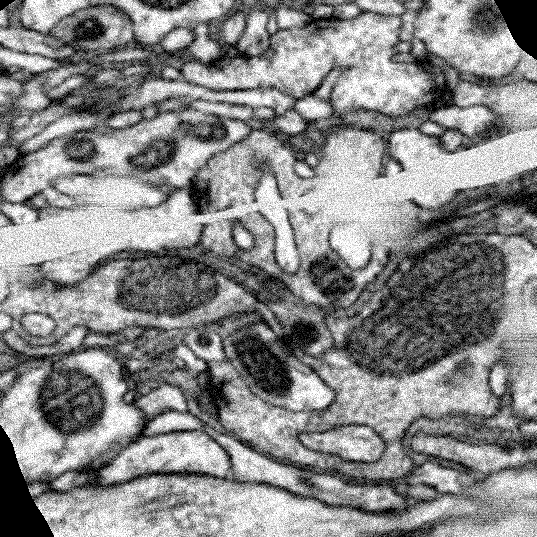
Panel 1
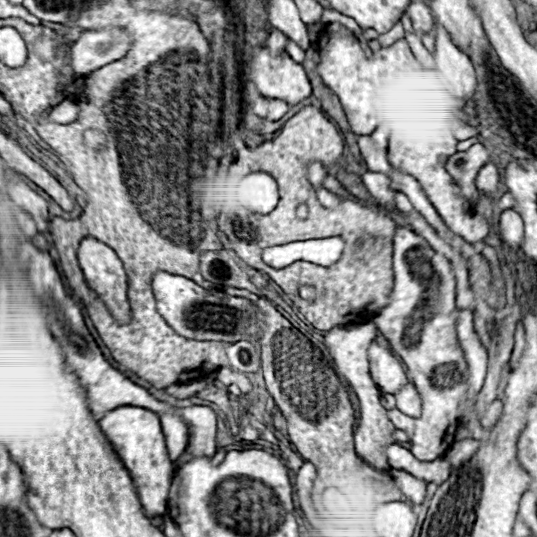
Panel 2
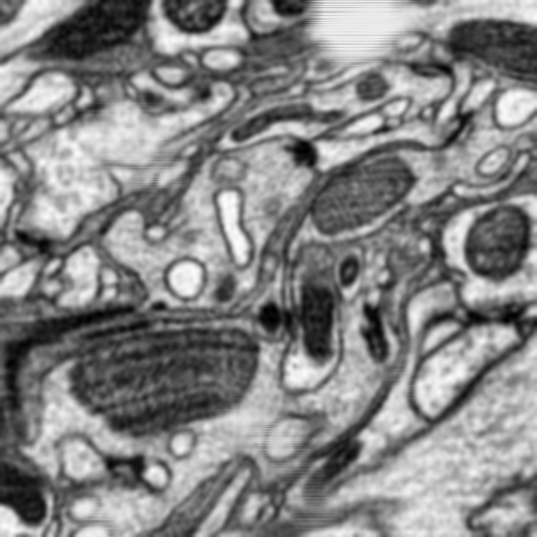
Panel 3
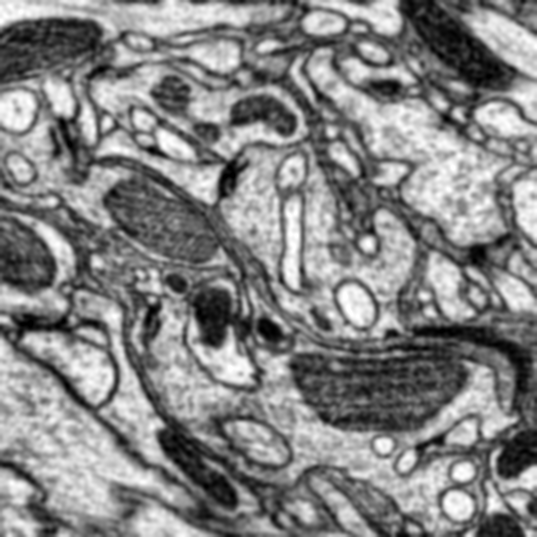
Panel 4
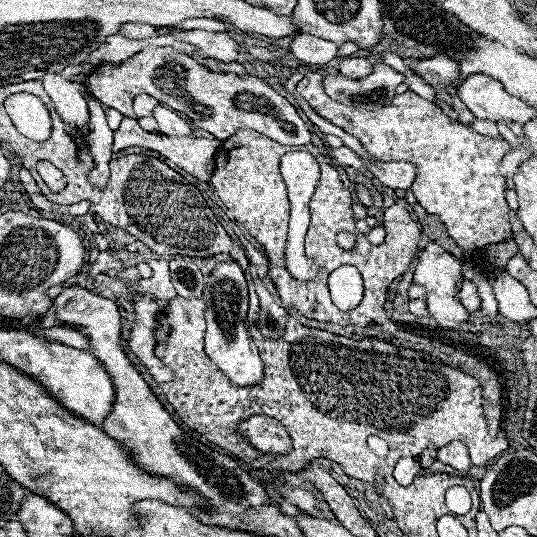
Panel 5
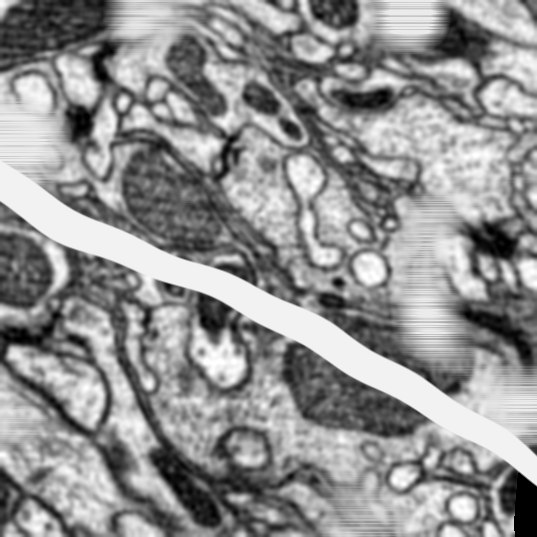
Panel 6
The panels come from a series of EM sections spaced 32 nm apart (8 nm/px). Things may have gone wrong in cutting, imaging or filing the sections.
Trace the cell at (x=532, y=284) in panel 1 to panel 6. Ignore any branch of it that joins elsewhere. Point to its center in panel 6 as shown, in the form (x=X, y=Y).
(x=460, y=462)

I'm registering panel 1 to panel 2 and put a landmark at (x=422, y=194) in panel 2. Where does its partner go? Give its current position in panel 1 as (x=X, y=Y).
(x=256, y=92)

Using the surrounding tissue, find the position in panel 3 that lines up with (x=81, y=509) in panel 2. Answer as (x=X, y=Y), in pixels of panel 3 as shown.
(x=528, y=418)

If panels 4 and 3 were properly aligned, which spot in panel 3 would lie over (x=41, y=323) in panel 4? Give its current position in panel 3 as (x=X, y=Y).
(x=494, y=316)

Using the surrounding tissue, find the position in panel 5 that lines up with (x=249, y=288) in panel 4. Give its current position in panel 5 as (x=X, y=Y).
(x=255, y=278)

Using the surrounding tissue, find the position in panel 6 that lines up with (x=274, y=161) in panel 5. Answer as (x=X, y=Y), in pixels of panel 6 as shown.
(x=279, y=163)

